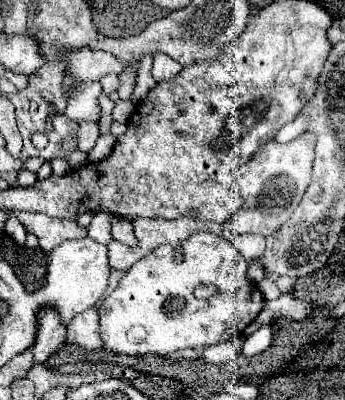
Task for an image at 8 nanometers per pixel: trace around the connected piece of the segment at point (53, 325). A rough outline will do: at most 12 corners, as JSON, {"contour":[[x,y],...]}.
{"contour":[[42,310],[34,364],[42,364],[66,338],[54,310]]}

